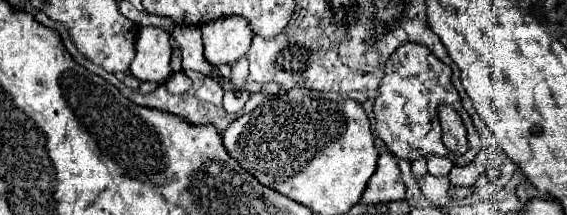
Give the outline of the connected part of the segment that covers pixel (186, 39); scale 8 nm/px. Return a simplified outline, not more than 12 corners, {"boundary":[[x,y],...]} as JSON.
{"boundary":[[176,26],[182,70],[222,78],[204,58],[200,26]]}

